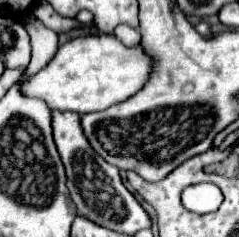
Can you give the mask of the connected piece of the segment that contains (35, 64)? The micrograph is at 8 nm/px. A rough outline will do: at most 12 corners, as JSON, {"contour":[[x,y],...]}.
{"contour":[[34,20],[26,26],[32,60],[26,74],[34,74],[54,56],[58,34]]}

